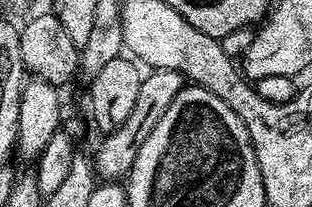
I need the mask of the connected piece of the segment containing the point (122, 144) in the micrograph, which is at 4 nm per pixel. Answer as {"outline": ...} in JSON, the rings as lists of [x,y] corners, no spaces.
{"outline":[[[153,69],[142,78],[135,109],[131,109],[127,121],[123,121],[123,125],[119,125],[119,129],[108,132],[102,138],[105,140],[97,147],[95,171],[102,180],[121,181],[128,176],[137,156],[138,146],[143,141],[147,141],[147,133],[151,133],[151,129],[155,129],[155,125],[159,125],[159,117],[163,117],[163,113],[167,113],[167,105],[171,105],[171,101],[175,101],[175,97],[180,93],[182,87],[186,86],[186,83],[185,76],[171,69],[162,71]]]}

